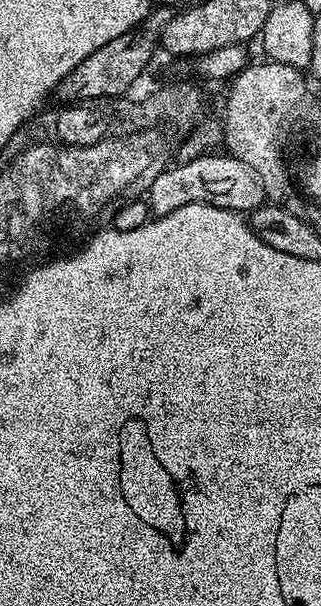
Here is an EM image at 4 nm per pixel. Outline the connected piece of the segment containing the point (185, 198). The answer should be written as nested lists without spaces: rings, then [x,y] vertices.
[[[209,156],[194,158],[164,172],[157,171],[154,176],[148,200],[156,216],[165,216],[178,210],[178,206],[187,204],[213,204],[231,212],[250,214],[266,203],[263,190],[256,187],[248,170],[240,167],[240,164],[232,163],[232,160],[211,160]]]

